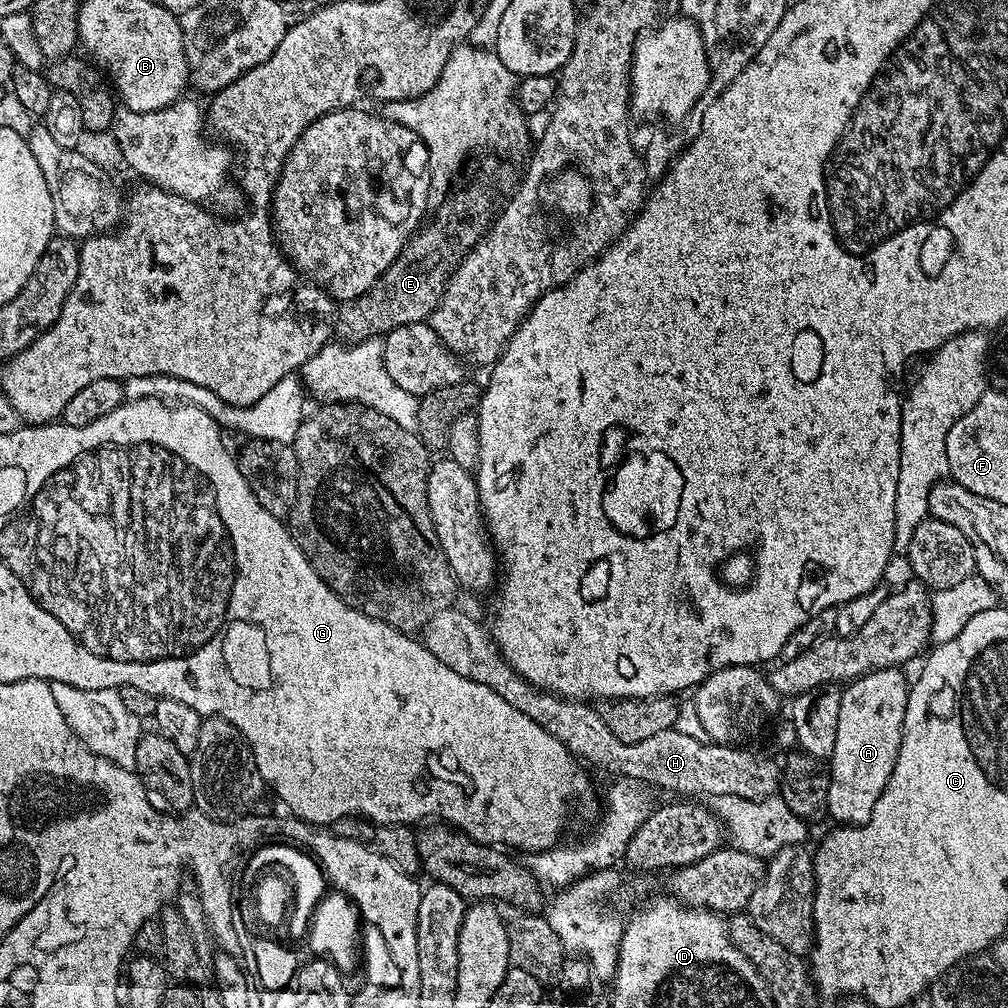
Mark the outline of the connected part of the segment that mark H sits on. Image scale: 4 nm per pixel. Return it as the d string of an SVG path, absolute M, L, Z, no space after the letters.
M451 608L438 613L422 629L422 642L426 648L454 674L489 687L510 706L558 738L574 756L609 772L609 777L639 780L645 786L680 792L676 794L686 798L734 795L759 801L777 795L781 765L772 760L763 760L760 756L752 757L750 753L743 752L743 747L705 742L699 735L696 737L688 732L680 732L679 727L662 730L662 734L654 734L654 738L645 738L643 742L622 742L622 738L615 737L614 732L606 726L604 715L598 708L596 710L583 701L565 700L550 692L543 692L522 679L506 662L500 648L493 642L491 633L458 609Z

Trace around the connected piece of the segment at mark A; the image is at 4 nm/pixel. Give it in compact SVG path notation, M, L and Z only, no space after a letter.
M899 667L879 668L867 672L865 676L851 681L841 694L841 705L838 713L838 730L835 735L834 752L830 759L828 777L828 816L836 819L840 826L859 826L870 822L870 814L874 814L874 806L886 790L886 782L890 782L890 774L896 765L898 750L902 746L904 719L906 718L906 702L908 701L909 677L904 677Z

